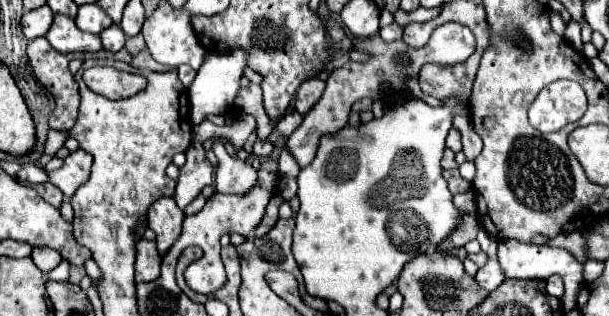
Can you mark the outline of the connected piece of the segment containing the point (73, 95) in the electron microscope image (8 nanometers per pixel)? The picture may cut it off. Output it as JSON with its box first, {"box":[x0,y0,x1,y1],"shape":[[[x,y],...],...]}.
{"box":[28,38,90,130],"shape":[[[36,38],[28,44],[28,60],[30,60],[30,66],[36,74],[36,78],[52,92],[54,100],[56,100],[56,108],[50,116],[50,128],[54,130],[70,130],[76,120],[78,120],[78,106],[80,106],[80,94],[78,94],[78,84],[74,82],[72,74],[70,74],[70,68],[68,68],[68,62],[74,60],[74,58],[88,58],[90,54],[62,54],[58,50],[54,50],[46,38]]]}

